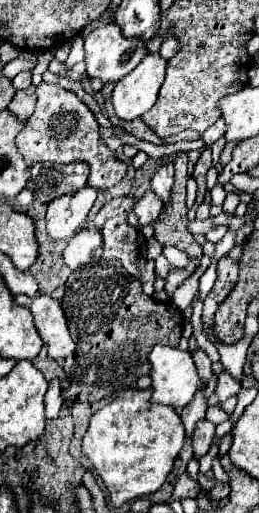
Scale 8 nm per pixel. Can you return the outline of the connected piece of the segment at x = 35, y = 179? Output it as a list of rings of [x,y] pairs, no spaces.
[[[83,161],[63,163],[33,163],[29,167],[27,189],[39,203],[49,203],[61,195],[71,195],[87,185],[89,167]]]

